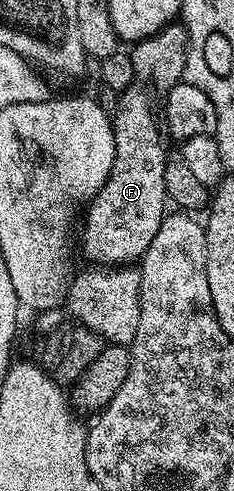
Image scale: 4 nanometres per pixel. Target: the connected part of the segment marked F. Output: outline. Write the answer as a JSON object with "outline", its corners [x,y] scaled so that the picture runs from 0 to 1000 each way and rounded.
{"outline":[[[731,45],[675,69],[560,92],[564,171],[491,198],[496,228],[474,230],[487,338],[350,440],[359,513],[397,540],[547,542],[594,532],[692,460],[709,438],[709,308],[675,230],[722,183],[782,165],[799,108],[803,65],[769,45]]]}

